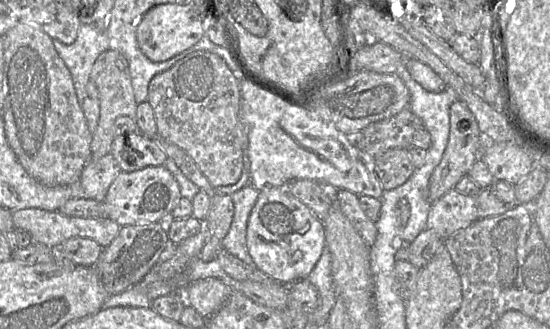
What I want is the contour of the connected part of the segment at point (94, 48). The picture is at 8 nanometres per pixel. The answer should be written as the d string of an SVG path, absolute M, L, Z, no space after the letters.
M111 22L106 31L99 31L94 23L81 24L77 38L71 45L53 40L56 52L71 74L77 100L81 106L94 62L101 53L112 50L108 43L117 39L112 36L110 26Z

